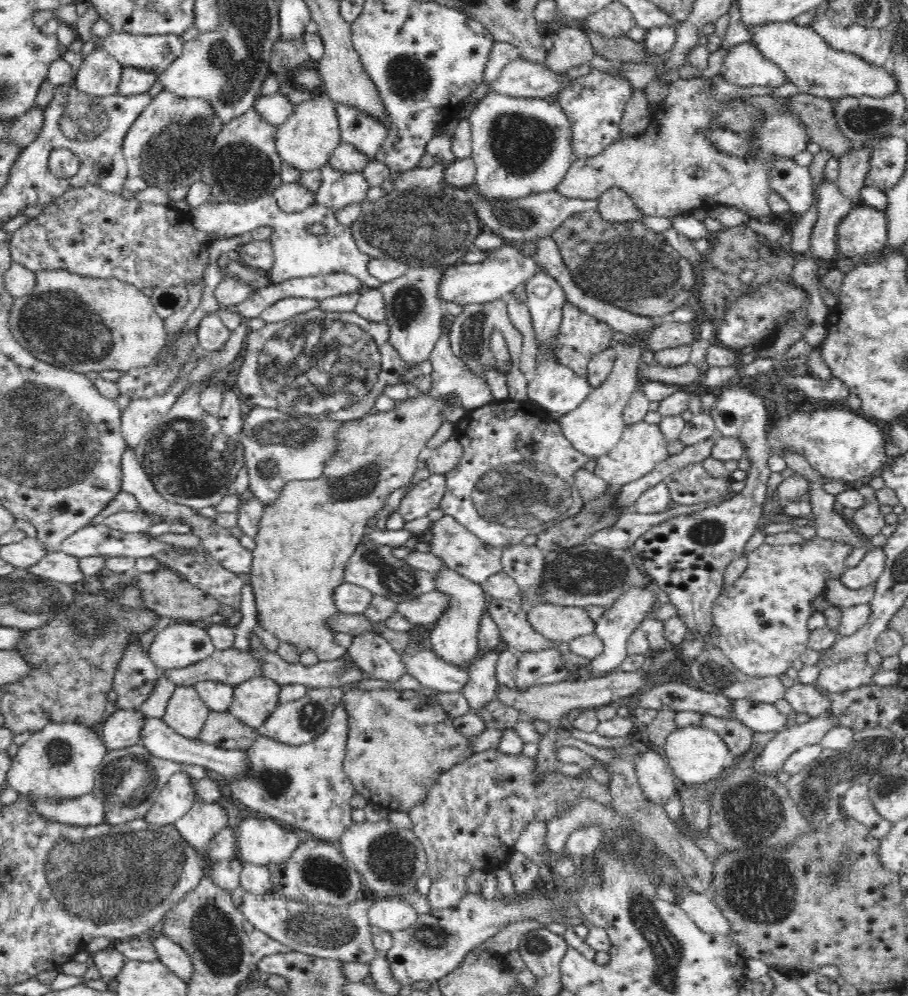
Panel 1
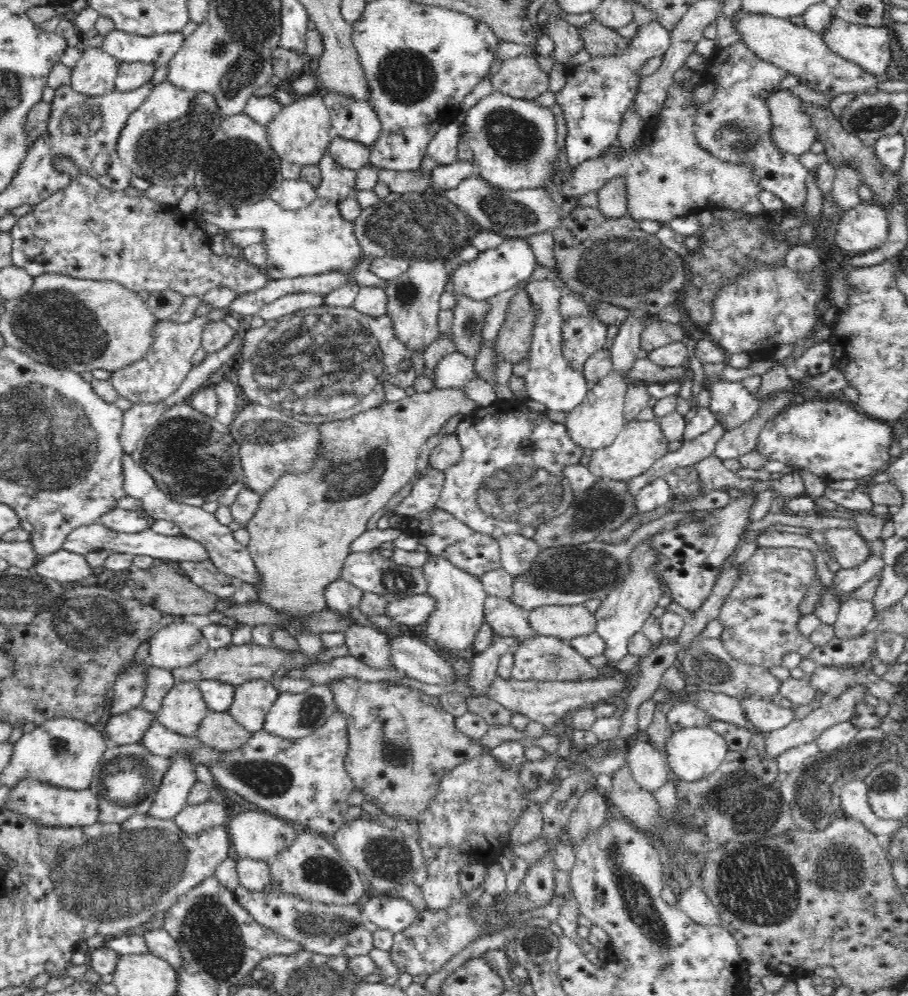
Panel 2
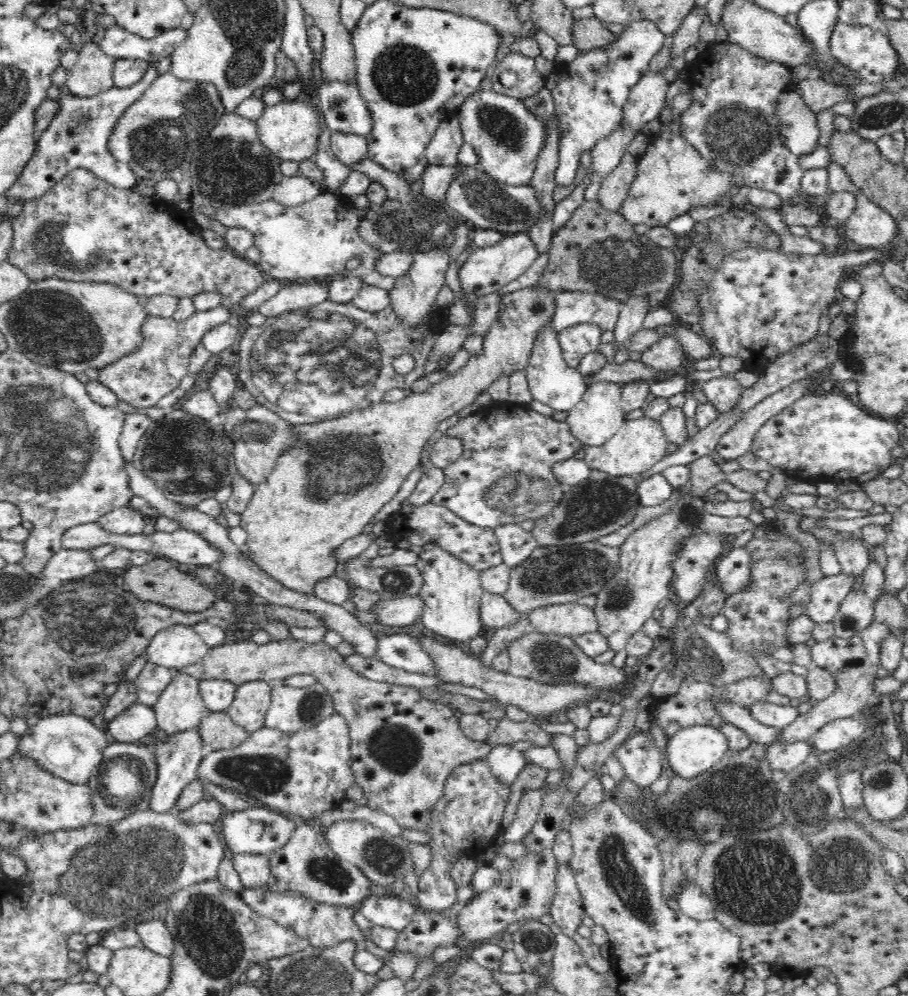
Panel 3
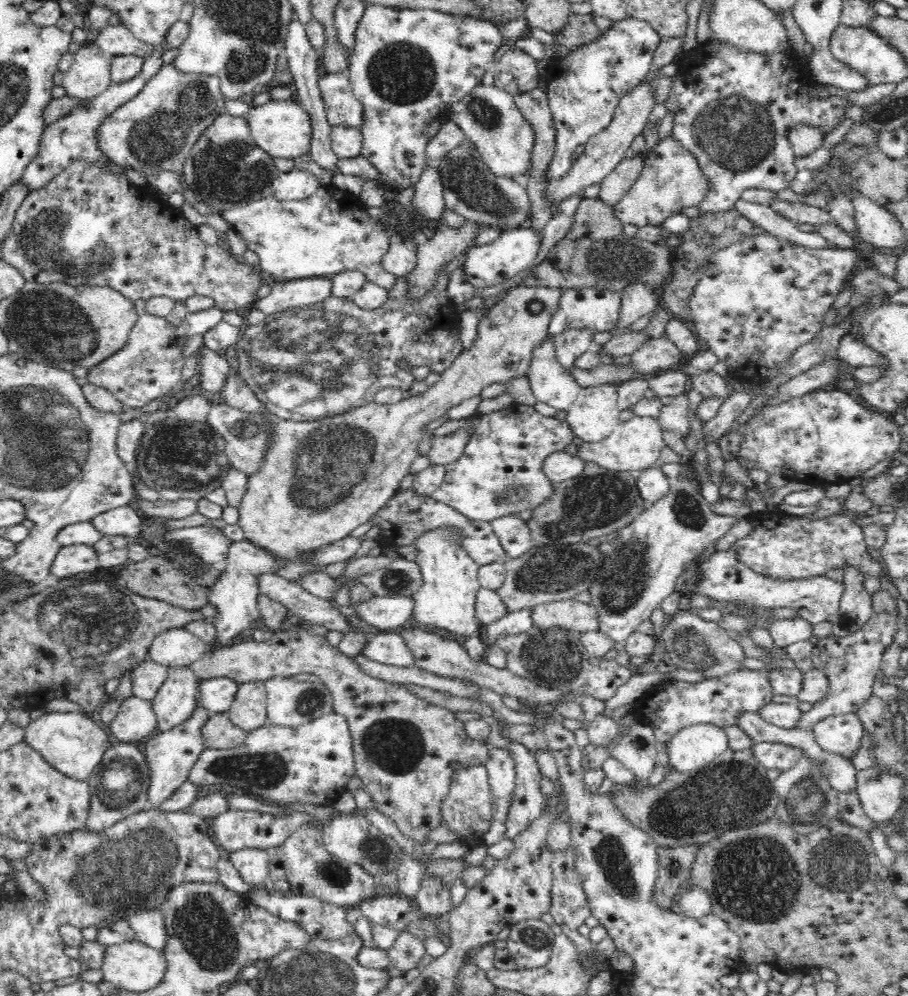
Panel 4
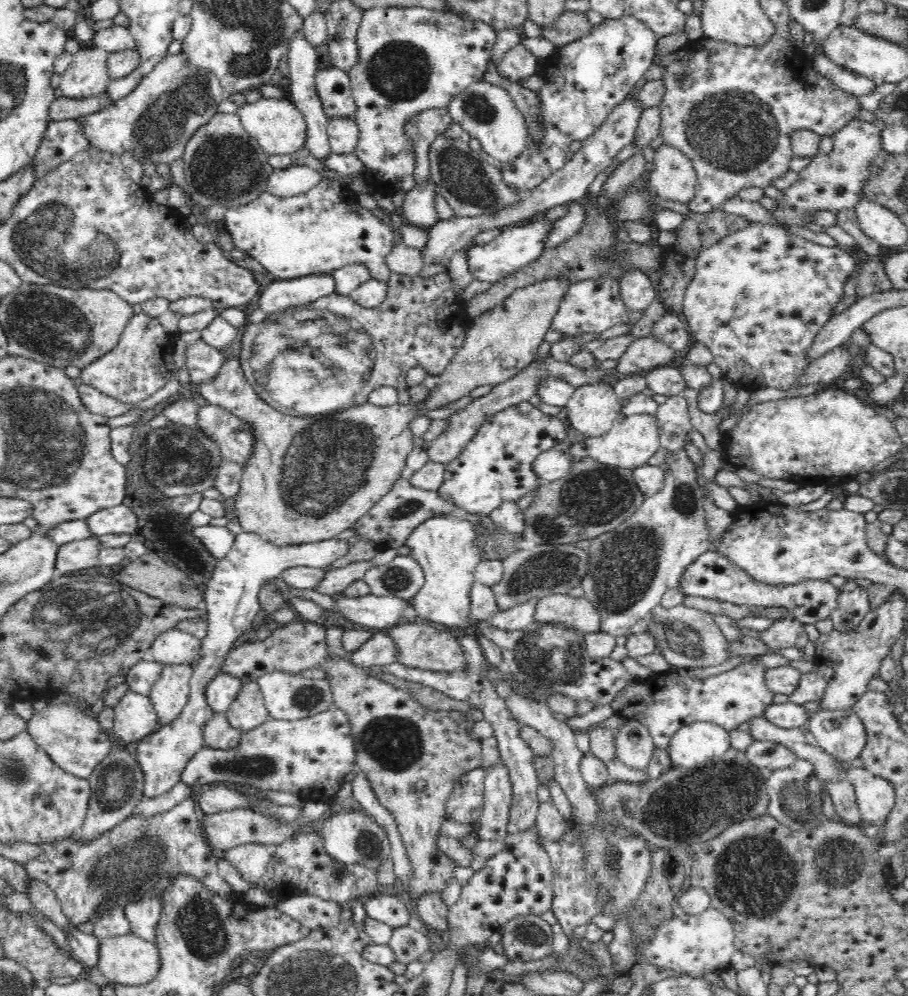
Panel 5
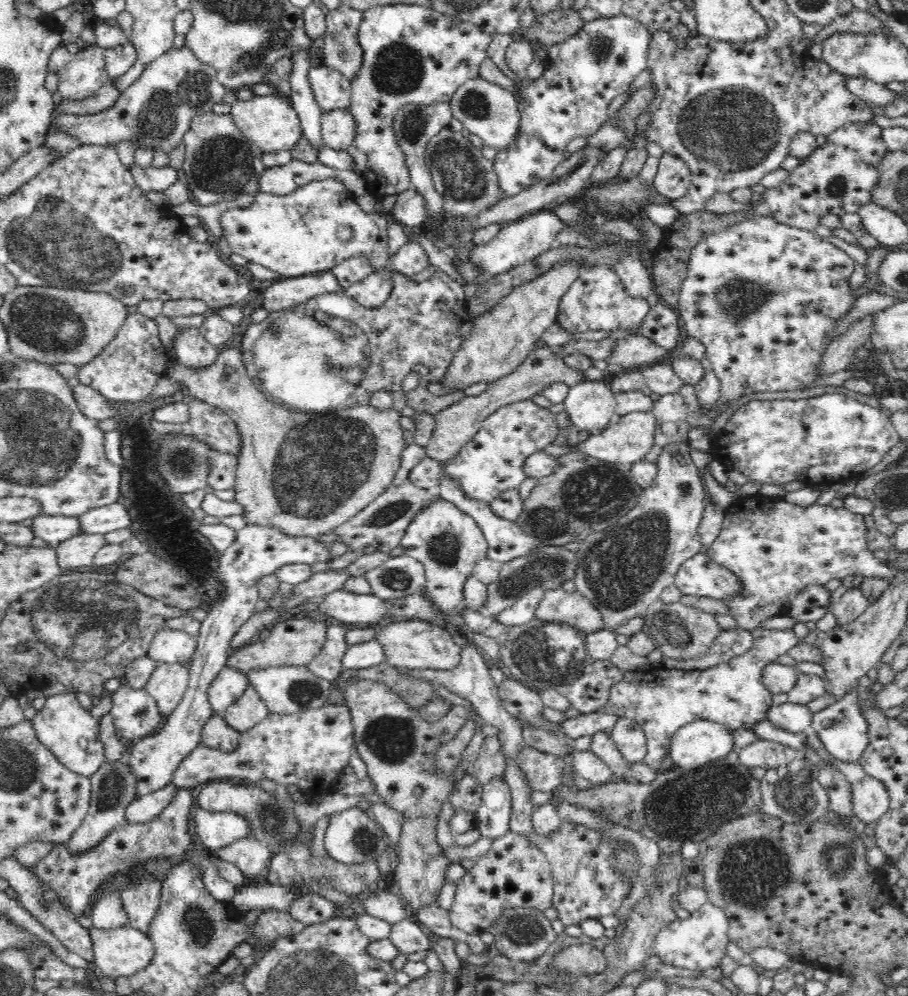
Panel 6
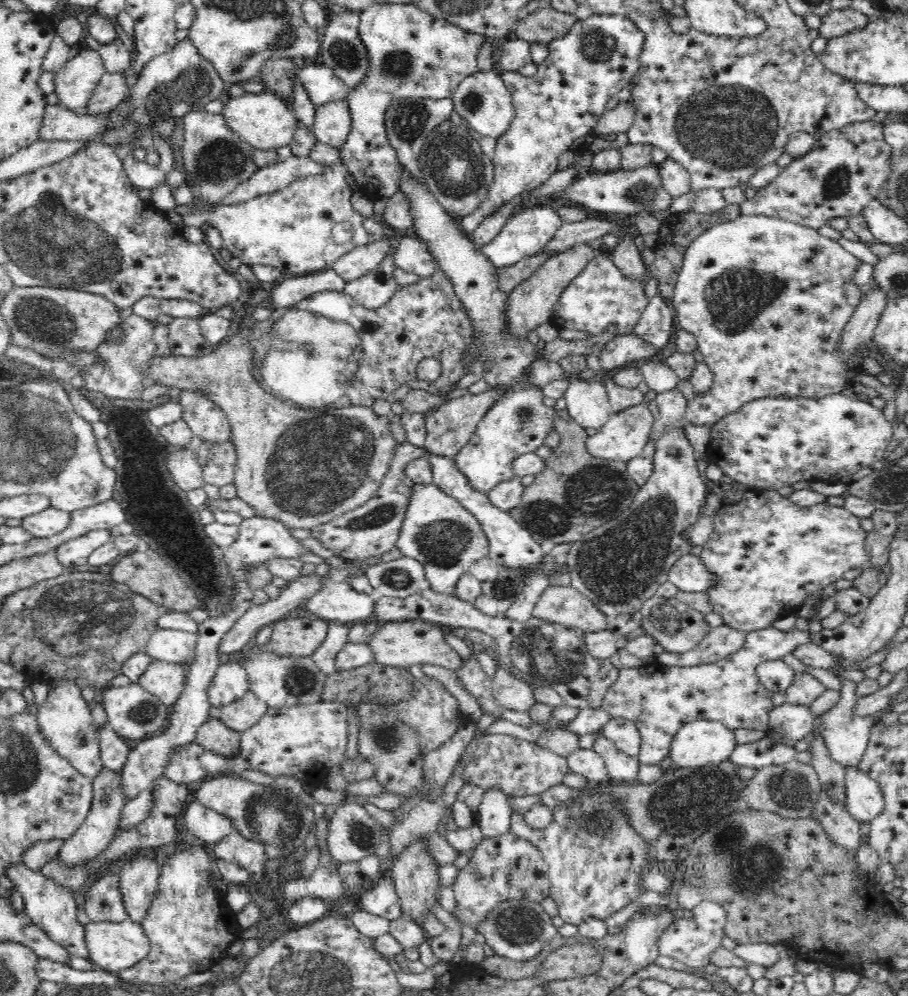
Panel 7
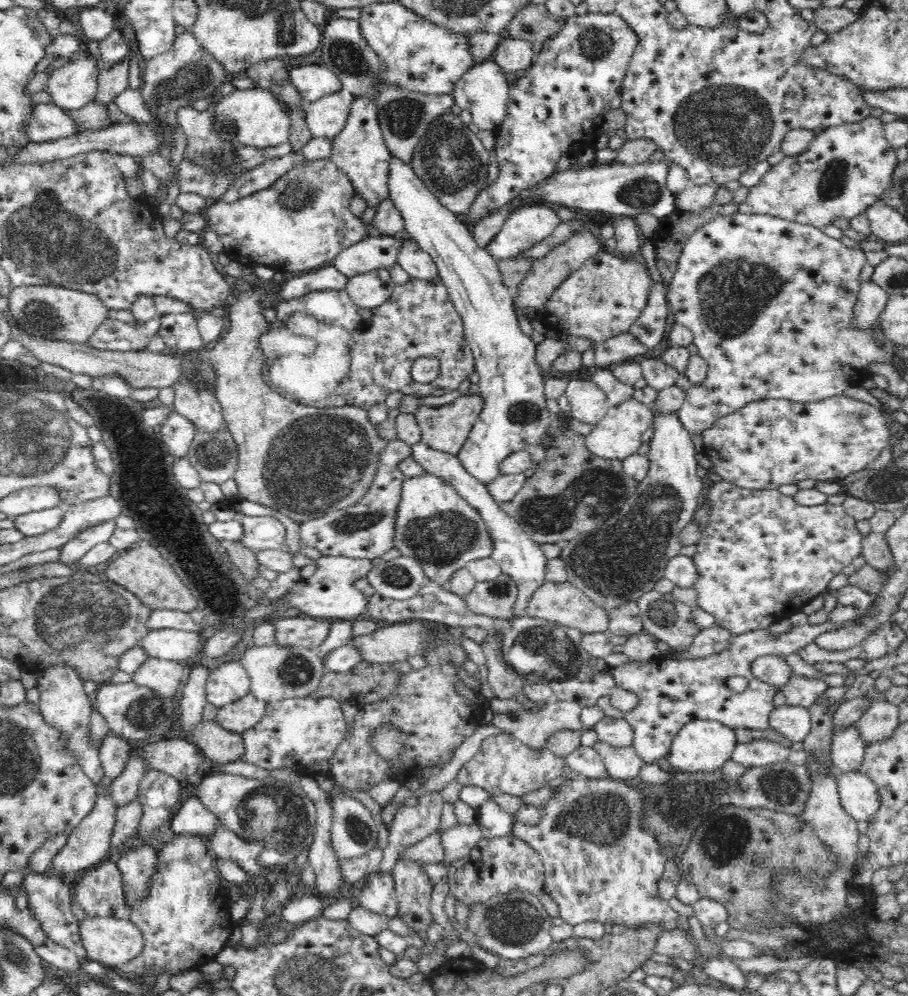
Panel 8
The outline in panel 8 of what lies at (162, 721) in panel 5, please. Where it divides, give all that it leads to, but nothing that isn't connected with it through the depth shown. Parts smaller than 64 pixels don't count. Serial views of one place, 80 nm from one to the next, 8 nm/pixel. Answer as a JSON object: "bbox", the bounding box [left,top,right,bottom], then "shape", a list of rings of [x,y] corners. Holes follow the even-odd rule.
{"bbox":[132,656,187,698],"shape":[[[147,656],[146,662],[134,672],[132,680],[136,684],[150,688],[164,698],[178,697],[187,676],[187,666],[183,662],[162,660]]]}

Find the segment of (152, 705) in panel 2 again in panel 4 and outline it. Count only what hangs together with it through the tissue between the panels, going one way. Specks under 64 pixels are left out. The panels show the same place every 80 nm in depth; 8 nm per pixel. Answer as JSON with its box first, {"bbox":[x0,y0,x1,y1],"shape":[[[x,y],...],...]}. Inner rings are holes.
{"bbox":[132,660,168,703],"shape":[[[152,660],[141,662],[134,668],[132,674],[133,695],[152,703],[158,688],[168,676],[168,667]]]}

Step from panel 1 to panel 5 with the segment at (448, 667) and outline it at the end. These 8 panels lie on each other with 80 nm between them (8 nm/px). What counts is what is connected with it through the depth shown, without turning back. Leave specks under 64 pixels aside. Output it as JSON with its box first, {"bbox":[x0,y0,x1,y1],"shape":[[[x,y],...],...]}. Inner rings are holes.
{"bbox":[346,630,398,670],"shape":[[[385,630],[374,631],[372,638],[367,640],[362,646],[348,655],[346,662],[368,670],[372,667],[382,667],[392,664],[398,660],[398,647],[394,643],[392,636]]]}

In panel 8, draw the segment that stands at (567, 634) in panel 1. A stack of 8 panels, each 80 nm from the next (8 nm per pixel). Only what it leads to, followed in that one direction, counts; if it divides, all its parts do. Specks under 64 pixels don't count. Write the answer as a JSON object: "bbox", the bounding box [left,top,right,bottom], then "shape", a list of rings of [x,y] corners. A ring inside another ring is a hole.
{"bbox":[525,580,609,634],"shape":[[[544,580],[544,584],[534,593],[534,597],[525,611],[527,617],[543,619],[570,628],[578,628],[582,634],[604,632],[609,627],[608,613],[568,581],[556,584]]]}

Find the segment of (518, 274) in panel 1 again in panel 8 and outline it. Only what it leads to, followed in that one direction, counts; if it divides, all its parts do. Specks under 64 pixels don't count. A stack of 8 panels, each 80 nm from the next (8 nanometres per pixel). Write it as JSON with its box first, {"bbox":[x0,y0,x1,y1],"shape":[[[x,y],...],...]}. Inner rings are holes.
{"bbox":[485,202,560,263],"shape":[[[530,202],[527,207],[513,206],[506,222],[485,249],[496,263],[515,259],[548,238],[560,223],[557,212],[546,205]]]}

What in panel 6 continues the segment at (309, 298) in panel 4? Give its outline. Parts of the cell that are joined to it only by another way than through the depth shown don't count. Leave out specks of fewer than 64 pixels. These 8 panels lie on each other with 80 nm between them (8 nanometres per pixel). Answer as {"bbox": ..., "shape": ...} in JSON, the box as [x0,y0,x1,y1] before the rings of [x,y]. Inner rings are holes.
{"bbox":[260,271,342,313],"shape":[[[331,271],[320,272],[264,286],[260,303],[269,313],[283,312],[310,303],[316,296],[336,292],[342,291],[334,274]]]}

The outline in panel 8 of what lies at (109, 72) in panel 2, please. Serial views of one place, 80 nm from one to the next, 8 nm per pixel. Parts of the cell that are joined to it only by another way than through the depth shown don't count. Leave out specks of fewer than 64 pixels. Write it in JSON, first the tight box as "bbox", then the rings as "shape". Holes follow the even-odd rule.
{"bbox":[46,55,99,111],"shape":[[[89,55],[86,58],[82,58],[82,60],[69,62],[59,70],[54,70],[50,74],[50,78],[48,78],[46,92],[51,96],[51,101],[56,106],[67,111],[80,110],[80,108],[84,108],[86,104],[93,101],[97,91],[98,79],[99,69],[96,58]]]}

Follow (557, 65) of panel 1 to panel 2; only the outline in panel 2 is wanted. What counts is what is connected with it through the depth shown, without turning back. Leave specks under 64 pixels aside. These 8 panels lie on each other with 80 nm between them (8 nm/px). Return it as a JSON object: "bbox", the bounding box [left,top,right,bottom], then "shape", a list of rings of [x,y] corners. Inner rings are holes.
{"bbox":[536,15,585,73],"shape":[[[555,15],[546,23],[545,34],[550,36],[556,46],[554,56],[543,57],[539,55],[536,62],[544,72],[551,73],[554,64],[562,64],[567,67],[570,58],[574,58],[580,50],[585,48],[579,29],[567,23],[562,17]]]}

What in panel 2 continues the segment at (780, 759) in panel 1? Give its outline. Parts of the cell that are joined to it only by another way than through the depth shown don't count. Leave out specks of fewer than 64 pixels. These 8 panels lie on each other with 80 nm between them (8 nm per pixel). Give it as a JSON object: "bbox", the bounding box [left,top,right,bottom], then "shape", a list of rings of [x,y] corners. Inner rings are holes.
{"bbox":[766,684,868,761],"shape":[[[852,684],[844,694],[840,694],[836,698],[824,700],[821,704],[814,707],[814,710],[803,719],[794,719],[784,728],[769,732],[766,738],[766,753],[768,753],[768,757],[776,761],[779,755],[790,751],[792,748],[815,741],[830,726],[834,726],[838,722],[850,721],[856,703],[861,701],[861,698],[868,692],[867,689],[863,684]]]}

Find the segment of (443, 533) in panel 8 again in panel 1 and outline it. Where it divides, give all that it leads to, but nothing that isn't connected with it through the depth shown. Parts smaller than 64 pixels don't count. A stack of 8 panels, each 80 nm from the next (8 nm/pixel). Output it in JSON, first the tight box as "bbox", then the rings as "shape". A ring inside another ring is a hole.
{"bbox":[430,565,487,666],"shape":[[[447,565],[433,576],[436,576],[434,578],[436,589],[444,592],[445,596],[449,597],[451,606],[431,630],[430,642],[432,650],[438,658],[441,658],[448,664],[453,664],[454,666],[471,664],[482,654],[478,646],[478,632],[480,620],[482,620],[482,616],[485,614],[484,607],[487,602],[485,590],[482,585],[468,580],[465,576],[448,568]]]}

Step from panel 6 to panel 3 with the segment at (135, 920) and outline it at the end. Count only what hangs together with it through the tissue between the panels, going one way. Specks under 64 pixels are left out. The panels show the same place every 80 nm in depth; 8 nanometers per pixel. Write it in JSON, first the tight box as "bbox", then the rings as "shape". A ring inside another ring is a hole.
{"bbox":[134,921,174,960],"shape":[[[145,921],[138,923],[134,929],[140,935],[144,948],[170,960],[173,958],[174,938],[165,925],[165,921]]]}

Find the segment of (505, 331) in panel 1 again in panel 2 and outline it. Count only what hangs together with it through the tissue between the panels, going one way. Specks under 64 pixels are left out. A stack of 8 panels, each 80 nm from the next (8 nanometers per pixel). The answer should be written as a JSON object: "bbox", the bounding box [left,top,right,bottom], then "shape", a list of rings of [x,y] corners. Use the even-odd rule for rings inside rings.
{"bbox":[451,294,492,361],"shape":[[[454,294],[456,304],[453,308],[454,320],[451,333],[455,341],[455,351],[465,354],[473,361],[480,350],[480,345],[484,342],[482,328],[486,314],[492,310],[489,301],[476,301]]]}

